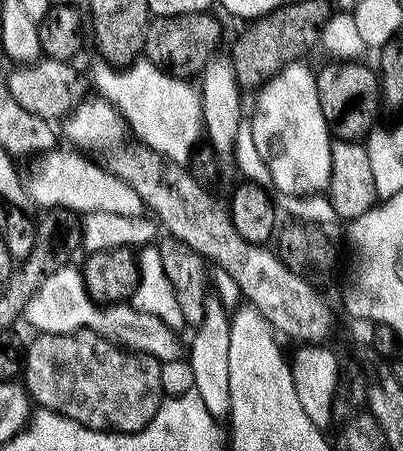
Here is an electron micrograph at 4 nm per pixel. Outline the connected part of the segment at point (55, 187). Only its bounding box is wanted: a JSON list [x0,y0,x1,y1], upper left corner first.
[24,150,144,216]

